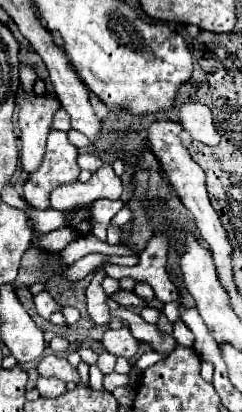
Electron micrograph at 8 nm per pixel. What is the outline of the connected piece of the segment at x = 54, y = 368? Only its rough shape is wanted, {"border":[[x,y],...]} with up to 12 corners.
{"border":[[47,355],[37,371],[65,383],[81,383],[77,369],[65,357]]}

